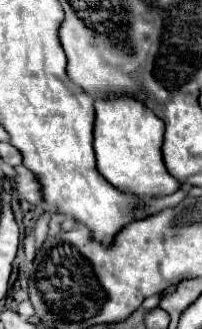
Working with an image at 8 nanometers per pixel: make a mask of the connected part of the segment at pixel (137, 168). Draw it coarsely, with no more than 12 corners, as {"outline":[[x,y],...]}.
{"outline":[[137,98],[95,100],[97,170],[137,198],[181,188],[165,124]]}

